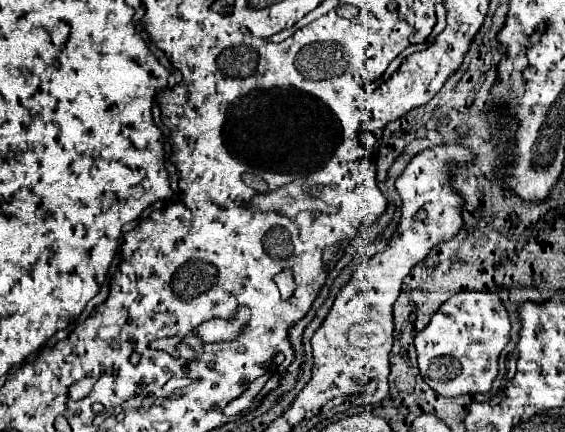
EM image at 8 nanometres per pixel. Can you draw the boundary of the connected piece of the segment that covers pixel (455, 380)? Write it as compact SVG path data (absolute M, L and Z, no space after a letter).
M459 292L451 296L414 338L423 380L443 396L489 392L497 376L497 358L509 342L509 318L493 292Z

